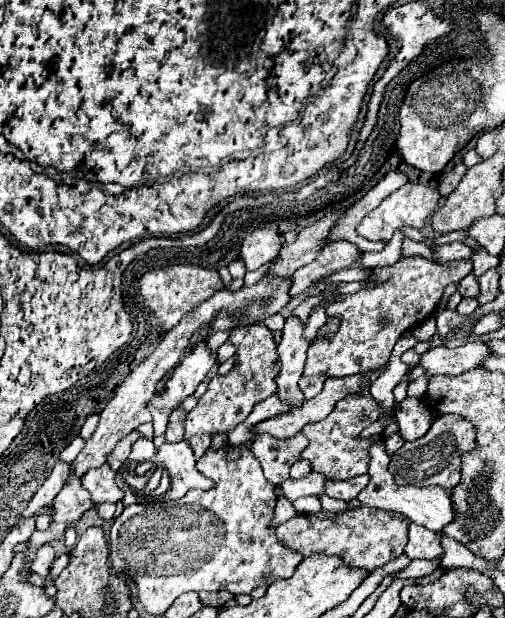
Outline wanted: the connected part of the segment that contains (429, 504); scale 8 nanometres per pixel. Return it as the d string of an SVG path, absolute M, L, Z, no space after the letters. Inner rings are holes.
M376 441L372 443L372 449L368 449L370 457L374 457L370 461L370 483L366 488L358 493L358 501L366 507L376 507L376 509L386 509L386 511L398 511L402 515L406 515L412 523L424 525L430 531L440 533L452 519L454 519L454 509L452 509L452 495L450 489L440 489L438 485L430 485L430 487L410 487L410 485L396 485L392 473L388 471L388 463L390 457L384 449L384 441Z

